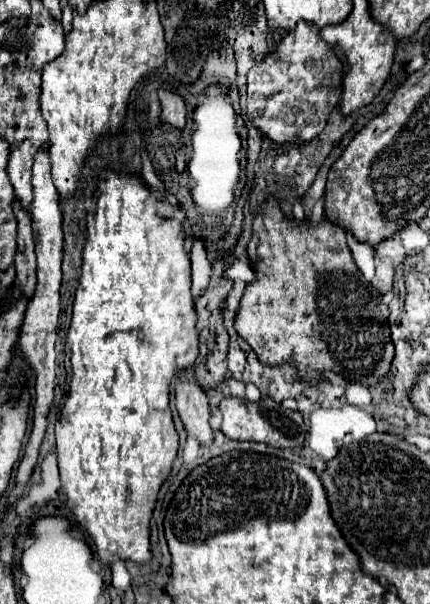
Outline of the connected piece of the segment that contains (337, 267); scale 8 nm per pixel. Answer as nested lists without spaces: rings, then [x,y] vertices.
[[[269,198],[263,212],[253,222],[253,238],[247,252],[255,264],[257,282],[247,284],[245,288],[235,318],[235,330],[255,350],[261,364],[293,364],[297,376],[311,386],[319,386],[325,372],[341,374],[345,380],[365,386],[379,384],[379,380],[391,372],[395,346],[389,330],[389,308],[383,296],[365,282],[363,274],[355,266],[341,226],[327,220],[317,228],[311,228],[307,220],[297,226],[293,218],[283,216],[277,200]]]

